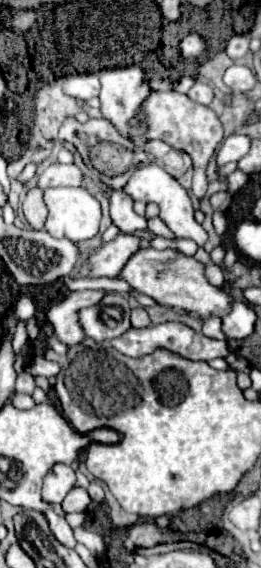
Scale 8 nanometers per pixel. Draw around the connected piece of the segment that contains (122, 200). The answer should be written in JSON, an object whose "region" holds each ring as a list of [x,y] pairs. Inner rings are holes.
{"region":[[[114,190],[110,198],[110,218],[112,218],[112,224],[118,226],[120,232],[126,232],[126,234],[146,228],[146,218],[138,216],[132,210],[132,200],[122,190]]]}

